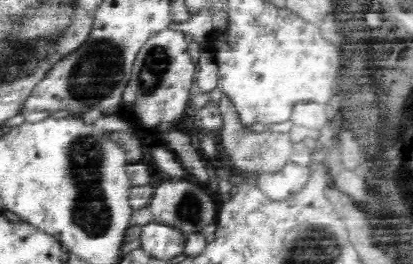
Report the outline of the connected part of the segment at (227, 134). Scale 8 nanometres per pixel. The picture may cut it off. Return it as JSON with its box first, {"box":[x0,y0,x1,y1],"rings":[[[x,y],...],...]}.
{"box":[217,93,293,177],"rings":[[[224,93],[220,94],[219,110],[223,127],[218,131],[217,140],[221,141],[224,151],[236,168],[244,172],[258,173],[258,176],[261,177],[262,172],[280,170],[289,161],[293,143],[289,132],[276,133],[276,136],[272,136],[271,131],[250,132],[241,128],[234,103]]]}

